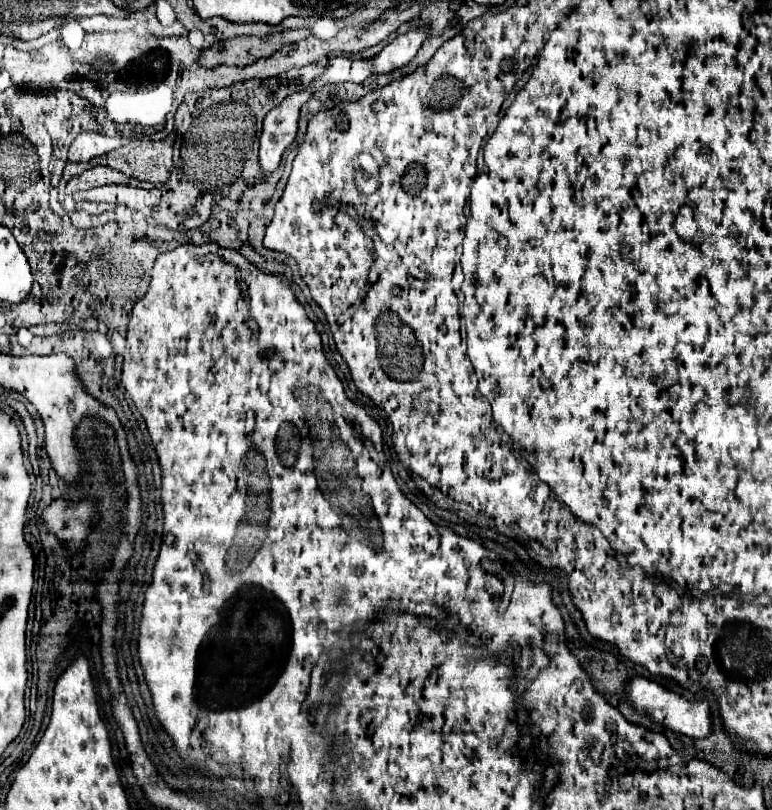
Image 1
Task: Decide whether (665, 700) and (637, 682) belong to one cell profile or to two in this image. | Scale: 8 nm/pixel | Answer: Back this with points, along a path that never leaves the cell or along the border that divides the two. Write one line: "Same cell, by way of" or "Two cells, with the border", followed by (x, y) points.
Same cell, by way of (652, 691)

